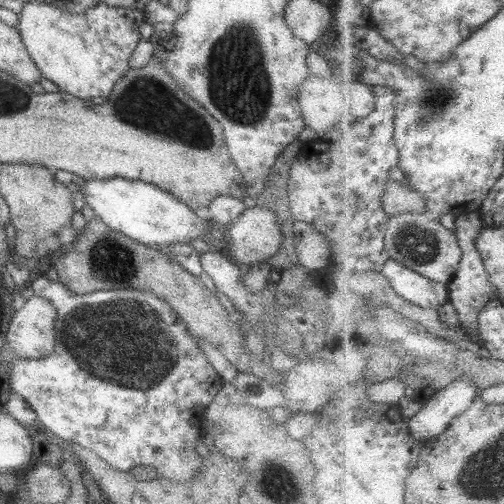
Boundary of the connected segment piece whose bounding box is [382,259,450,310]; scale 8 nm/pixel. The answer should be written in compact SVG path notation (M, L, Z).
M390 259L382 272L402 298L417 306L437 310L450 303L448 285L426 278L397 260Z

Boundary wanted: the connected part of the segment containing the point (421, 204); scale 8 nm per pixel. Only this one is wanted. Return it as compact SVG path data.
M389 181L385 191L384 208L390 217L405 213L423 214L427 211L427 200L410 185Z

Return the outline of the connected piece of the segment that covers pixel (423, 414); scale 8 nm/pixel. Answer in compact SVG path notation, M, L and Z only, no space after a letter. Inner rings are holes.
M466 377L455 380L449 387L438 391L431 399L423 402L418 413L410 417L411 436L425 443L439 434L446 432L457 415L463 414L474 402L477 396L477 386Z

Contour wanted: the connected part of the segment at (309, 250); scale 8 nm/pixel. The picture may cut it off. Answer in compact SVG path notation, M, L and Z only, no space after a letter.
M303 221L293 223L292 234L298 264L309 273L325 271L325 266L330 264L330 245L326 238Z

